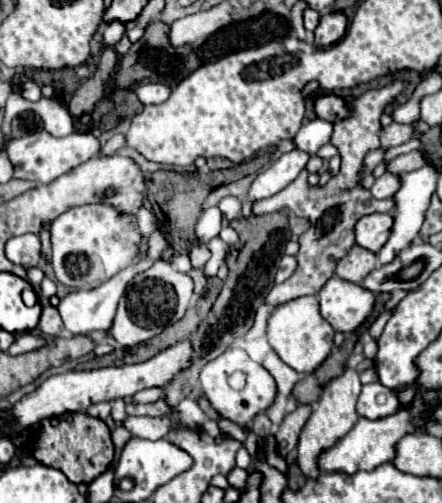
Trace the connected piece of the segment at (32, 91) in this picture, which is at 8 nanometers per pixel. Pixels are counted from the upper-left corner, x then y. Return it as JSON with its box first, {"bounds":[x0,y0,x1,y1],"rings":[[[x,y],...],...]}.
{"bounds":[20,80,42,102],"rings":[[[32,80],[30,82],[26,82],[26,84],[22,84],[22,92],[20,92],[26,100],[30,100],[30,102],[38,102],[40,98],[42,98],[42,94],[40,94],[40,86],[36,86]]]}

